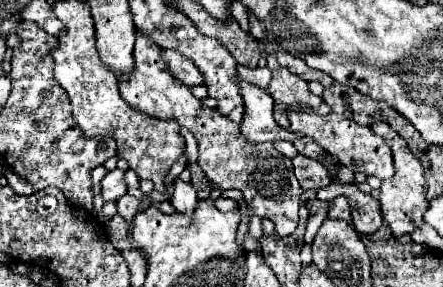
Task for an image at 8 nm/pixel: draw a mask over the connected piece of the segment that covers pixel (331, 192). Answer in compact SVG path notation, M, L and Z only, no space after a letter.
M331 182L327 187L317 190L317 198L330 201L336 196L344 195L351 203L351 213L355 221L355 229L361 233L373 233L383 225L379 201L367 193L361 193L357 185L341 185Z

